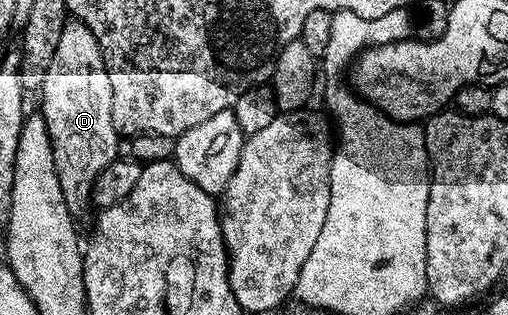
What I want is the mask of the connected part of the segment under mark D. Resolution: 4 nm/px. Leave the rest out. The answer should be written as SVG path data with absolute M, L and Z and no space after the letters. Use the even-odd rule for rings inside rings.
M70 20L62 28L54 61L50 64L50 72L46 72L46 80L40 86L38 97L38 112L44 117L54 152L58 184L62 184L62 200L66 200L66 208L73 219L81 220L92 206L92 189L98 176L118 157L110 76L104 70L98 40L94 40L94 32L90 32L86 24Z

